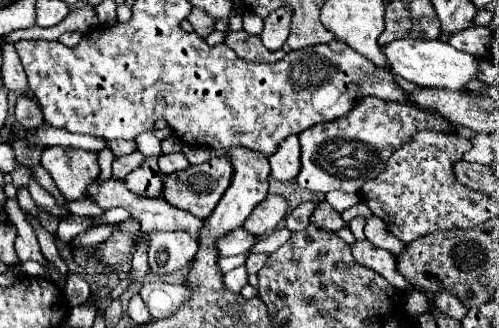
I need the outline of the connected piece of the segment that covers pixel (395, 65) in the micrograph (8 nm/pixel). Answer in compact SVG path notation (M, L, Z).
M396 39L380 47L386 55L390 71L406 81L418 83L422 87L442 87L442 89L464 89L468 81L476 79L478 59L470 53L462 53L448 45L444 39L422 41L422 39Z

